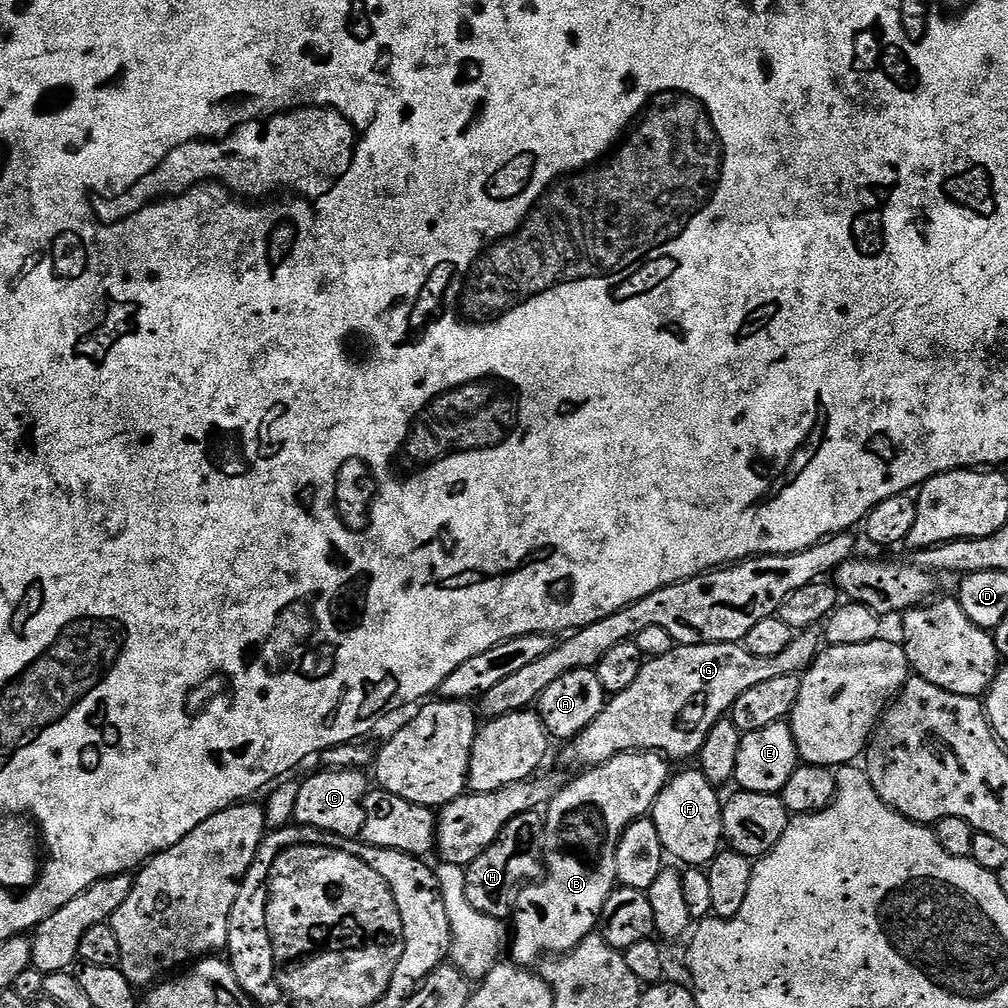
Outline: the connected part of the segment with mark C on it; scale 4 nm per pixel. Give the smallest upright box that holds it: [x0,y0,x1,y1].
[293,768,370,840]

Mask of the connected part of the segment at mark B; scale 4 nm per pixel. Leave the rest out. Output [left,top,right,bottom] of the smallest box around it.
[511,752,670,966]

